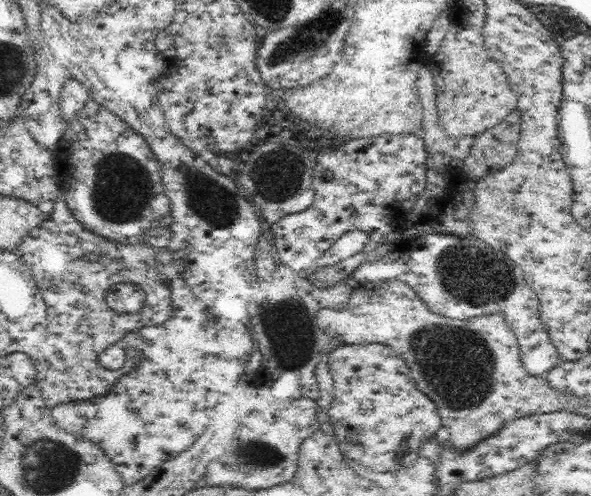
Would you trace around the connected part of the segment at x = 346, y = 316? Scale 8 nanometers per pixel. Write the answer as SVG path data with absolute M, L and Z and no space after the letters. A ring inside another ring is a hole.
M390 280L360 285L350 297L348 305L329 317L333 321L328 325L330 334L340 336L345 344L385 344L401 357L406 375L436 404L442 420L442 435L457 451L476 447L480 441L494 435L513 419L561 411L574 405L564 393L548 386L544 376L532 376L524 370L520 346L504 313L489 313L471 320L440 316L429 311L408 284Z

